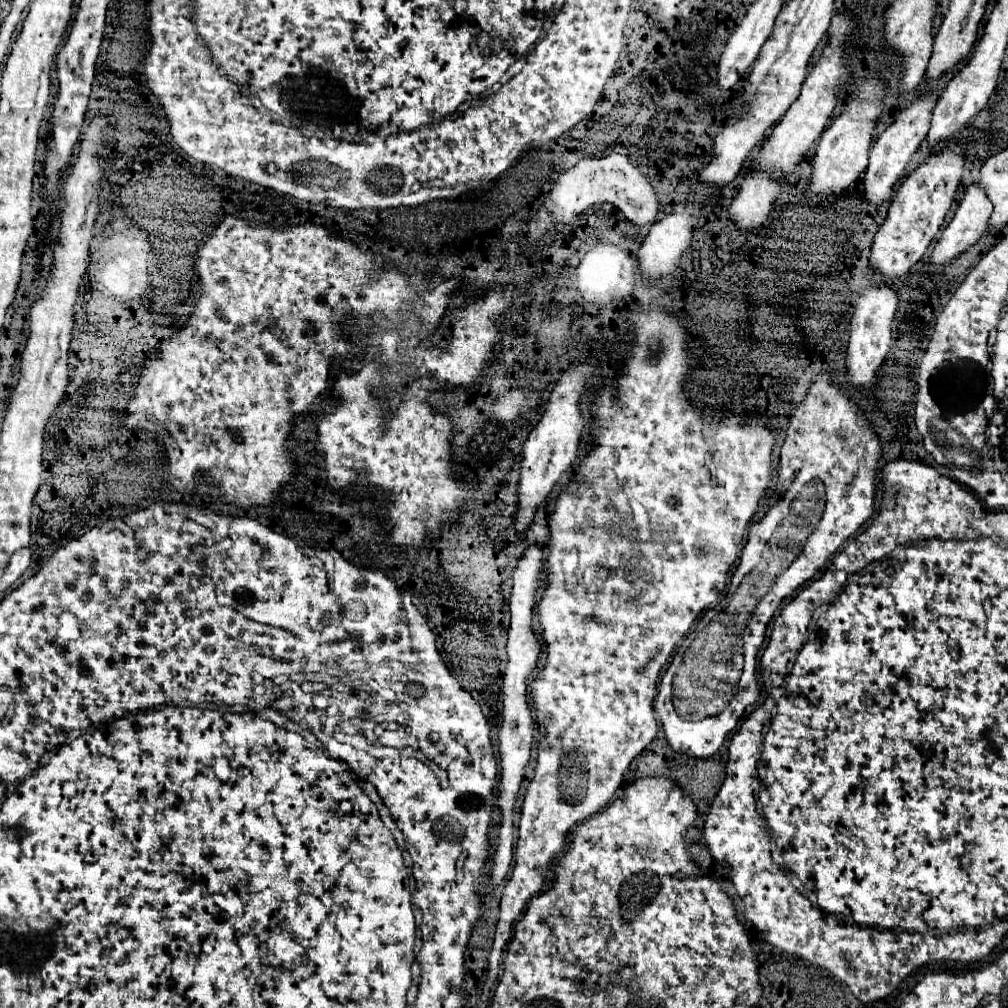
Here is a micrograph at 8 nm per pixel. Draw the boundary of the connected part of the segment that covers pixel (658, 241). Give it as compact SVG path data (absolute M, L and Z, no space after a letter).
M687 201L687 203L679 203L671 215L657 221L655 225L651 225L649 235L645 237L645 241L637 253L639 255L639 267L643 269L643 273L651 279L659 279L659 277L677 273L679 259L689 249L691 233L697 227L697 223L705 223L705 207L699 201Z

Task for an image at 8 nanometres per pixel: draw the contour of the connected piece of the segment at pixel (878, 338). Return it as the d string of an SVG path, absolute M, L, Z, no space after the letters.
M889 283L883 287L867 287L855 305L855 313L851 319L851 337L847 351L847 377L853 385L869 385L875 381L875 373L881 367L889 345L891 345L891 323L897 309L897 295Z

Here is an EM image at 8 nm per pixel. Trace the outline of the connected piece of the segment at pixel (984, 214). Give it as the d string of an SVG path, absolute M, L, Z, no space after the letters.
M979 181L971 183L959 201L955 217L943 229L941 239L935 245L931 265L943 267L947 261L967 251L985 233L991 213L993 205L987 193L983 193L983 185Z

